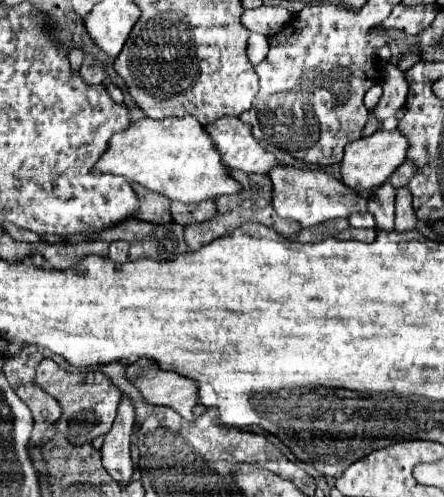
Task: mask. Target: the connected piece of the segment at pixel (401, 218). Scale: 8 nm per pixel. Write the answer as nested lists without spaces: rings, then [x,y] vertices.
[[[397,189],[395,197],[395,231],[415,229],[415,211],[411,209],[411,193],[407,189]]]

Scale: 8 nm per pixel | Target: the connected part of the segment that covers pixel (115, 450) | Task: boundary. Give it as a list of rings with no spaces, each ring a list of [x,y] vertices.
[[[119,405],[119,413],[111,433],[105,435],[101,457],[103,467],[115,481],[131,481],[133,461],[131,461],[131,433],[133,433],[135,413],[131,405]]]

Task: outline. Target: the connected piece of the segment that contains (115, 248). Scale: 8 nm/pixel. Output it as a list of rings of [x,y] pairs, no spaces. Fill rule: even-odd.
[[[113,241],[111,247],[109,247],[109,257],[113,261],[127,261],[127,251],[129,251],[129,243],[127,241]]]

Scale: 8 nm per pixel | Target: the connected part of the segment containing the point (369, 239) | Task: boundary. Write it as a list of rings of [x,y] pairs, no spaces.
[[[351,229],[351,239],[363,241],[363,243],[373,243],[377,237],[375,229]]]

